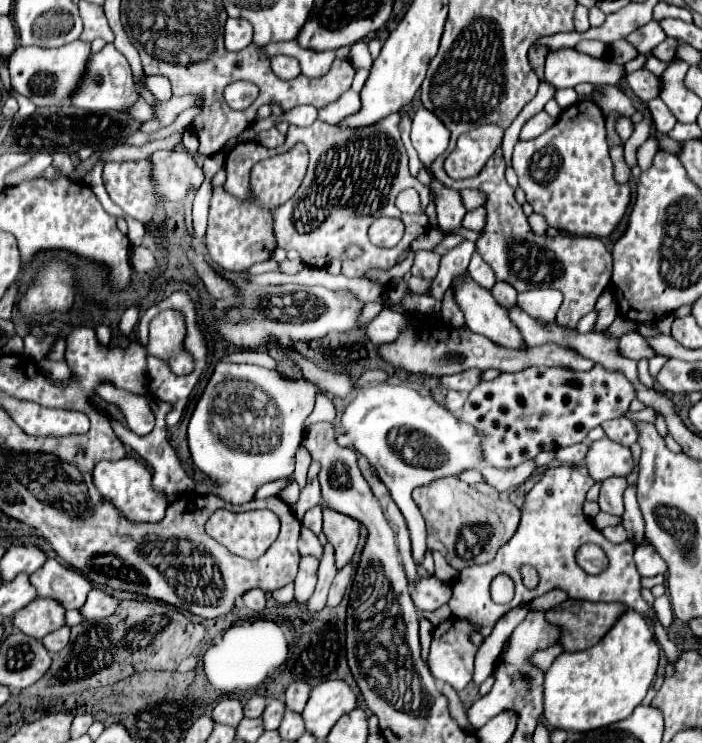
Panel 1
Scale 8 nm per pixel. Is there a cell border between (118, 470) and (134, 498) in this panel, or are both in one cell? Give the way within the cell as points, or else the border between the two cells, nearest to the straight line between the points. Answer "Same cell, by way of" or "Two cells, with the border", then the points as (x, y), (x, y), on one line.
Same cell, by way of (124, 507), (134, 500)

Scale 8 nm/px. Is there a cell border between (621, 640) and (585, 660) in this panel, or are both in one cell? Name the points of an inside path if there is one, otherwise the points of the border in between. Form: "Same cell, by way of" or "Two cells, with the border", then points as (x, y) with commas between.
Same cell, by way of (607, 659)

